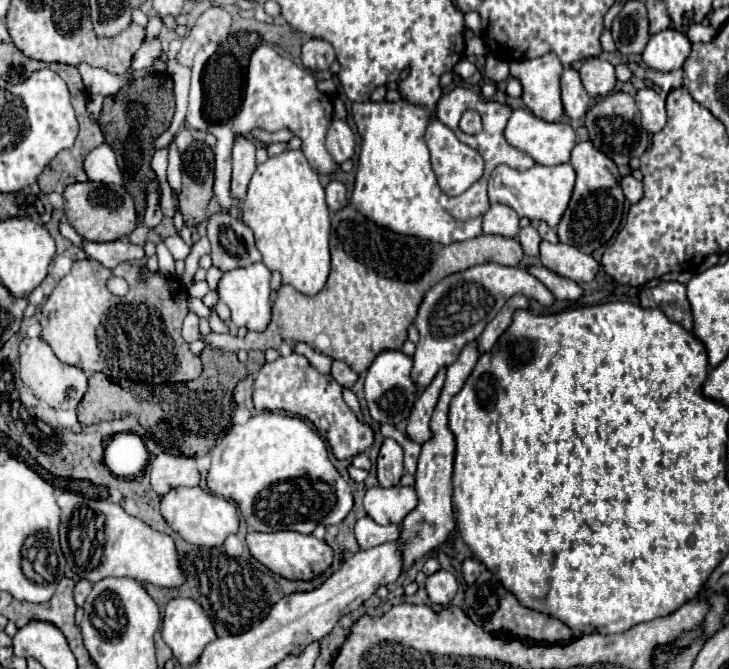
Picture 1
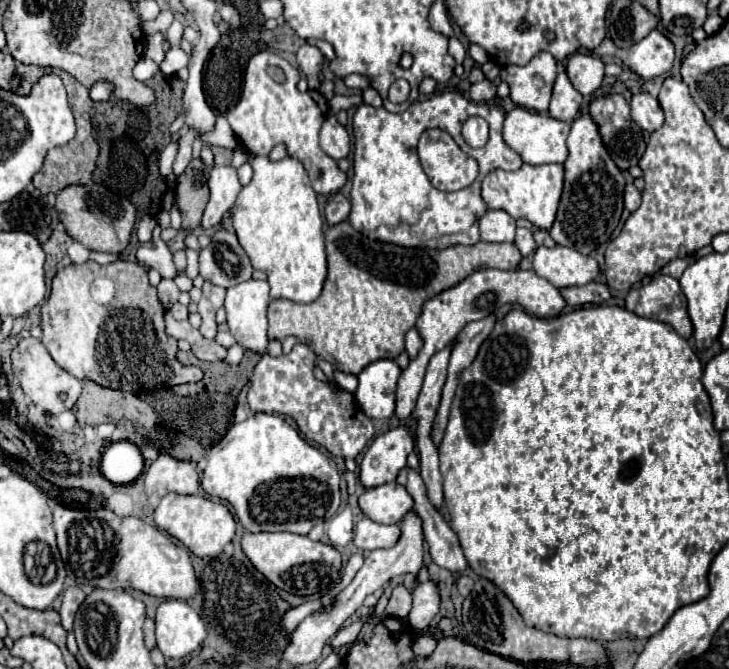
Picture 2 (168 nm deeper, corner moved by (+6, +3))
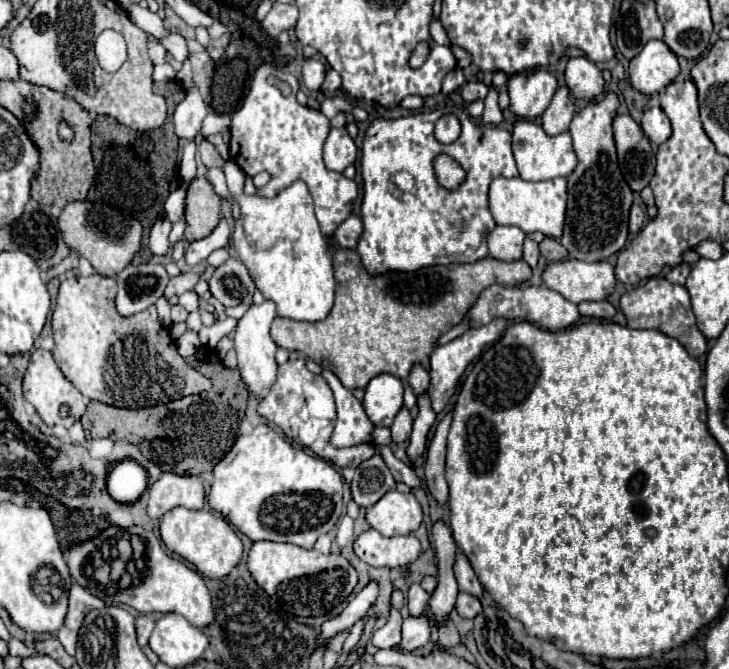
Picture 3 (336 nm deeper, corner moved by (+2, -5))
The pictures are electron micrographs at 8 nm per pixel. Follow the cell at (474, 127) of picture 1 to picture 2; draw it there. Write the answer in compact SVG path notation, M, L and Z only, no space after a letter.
M469 117L463 123L463 139L471 145L471 147L483 147L489 139L489 131L487 131L487 123L481 117Z

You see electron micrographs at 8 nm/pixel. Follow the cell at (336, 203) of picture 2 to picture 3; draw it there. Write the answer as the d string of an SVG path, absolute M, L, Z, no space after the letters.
M351 215L347 221L343 221L339 225L339 229L335 231L335 239L339 243L339 247L343 249L357 249L357 241L363 233L363 223L359 217Z

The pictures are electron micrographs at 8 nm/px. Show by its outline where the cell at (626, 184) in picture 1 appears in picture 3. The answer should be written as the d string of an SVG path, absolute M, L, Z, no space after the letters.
M633 205L633 207L631 207L631 217L629 217L629 233L637 235L637 233L643 229L645 221L647 221L645 211L643 211L639 205Z

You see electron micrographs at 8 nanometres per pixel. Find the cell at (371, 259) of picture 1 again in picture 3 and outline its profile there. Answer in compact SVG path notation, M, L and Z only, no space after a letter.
M337 249L333 267L337 289L329 317L317 323L275 317L271 337L279 347L299 351L321 367L331 369L347 389L365 389L381 373L407 379L415 363L429 371L429 355L437 339L467 317L483 289L495 283L521 285L531 279L531 267L523 259L507 263L493 257L471 265L437 265L415 273L371 277L363 269L357 251Z

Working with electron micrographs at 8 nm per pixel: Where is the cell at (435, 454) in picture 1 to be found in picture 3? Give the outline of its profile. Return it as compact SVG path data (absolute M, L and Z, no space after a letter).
M369 583L369 585L345 607L345 611L343 611L339 617L323 623L319 643L325 643L325 639L337 635L339 631L351 629L351 627L369 611L369 607L373 605L375 597L377 597L377 583Z

